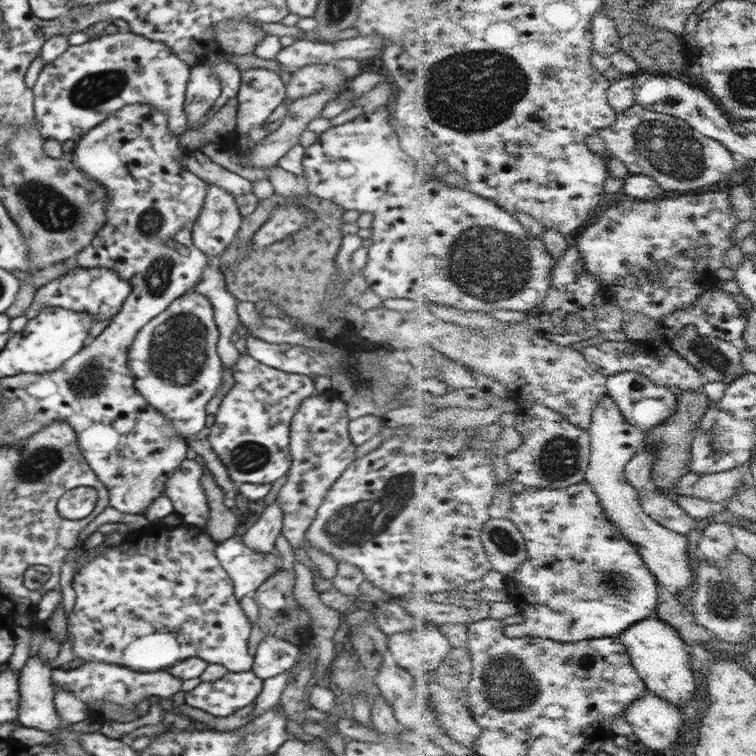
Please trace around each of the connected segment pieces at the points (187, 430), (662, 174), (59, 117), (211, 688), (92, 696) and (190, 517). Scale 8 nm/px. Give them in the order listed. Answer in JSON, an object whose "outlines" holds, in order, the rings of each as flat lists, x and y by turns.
{"outlines":[[[194,290,173,300,172,304,164,312,154,316,149,324,134,337,134,342,128,348,128,369,134,375,134,389,152,405,166,415,172,423,172,427,188,438,188,435,196,434,204,428,206,423,205,406,216,392,220,390,224,382,224,368,222,359,217,351,219,337,218,326,215,321,215,312,208,297,196,293]],[[638,103,628,111,620,113,615,126,600,134,606,139,609,157,623,160,632,173,654,176,659,184,670,193,703,195,704,190,708,190,710,186,724,182,724,180,732,180,738,168,734,153,721,140,706,136,706,133,699,132,686,120,649,110]],[[121,30,115,34,92,38,80,46,70,46,59,58,44,66,31,89,34,98,34,122,40,135,47,140,61,143,65,140,77,141,122,106,150,104,155,110,168,114,170,133,182,135,189,126,185,114,185,93,190,74,191,67,173,54,166,44,148,40,134,34,132,30]],[[231,672,211,682,201,682,185,692,184,702,214,716,230,716,252,704,263,689,263,680,249,672]],[[85,662,82,666,67,671,55,669,51,679,53,688,60,687,72,691,76,698,88,704,91,709,101,709,106,706,104,702,114,702,125,708,131,708,133,704,138,704,144,698,152,696,173,698,174,694,180,691,183,682,182,679,172,676,167,671,142,674,142,672,132,672,128,668,106,662]],[[186,458,182,460,180,468,170,476,170,480,166,480,164,494,172,501,183,524,204,528,209,522,210,507,200,485,200,478,205,472,200,459]]]}

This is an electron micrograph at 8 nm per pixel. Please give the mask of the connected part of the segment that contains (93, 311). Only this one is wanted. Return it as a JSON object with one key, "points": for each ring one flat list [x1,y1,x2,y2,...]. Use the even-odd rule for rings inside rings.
{"points":[[78,265,60,278,38,288,25,315,30,320,46,307,60,307,72,312,86,312,94,316,94,323,98,323,116,315,131,290,130,282,122,280,118,272,110,268,82,268]]}

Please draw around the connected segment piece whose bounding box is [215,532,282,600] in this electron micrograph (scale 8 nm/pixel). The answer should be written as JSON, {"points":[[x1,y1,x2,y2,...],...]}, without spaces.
{"points":[[240,532,218,544,215,551,221,566,233,581,237,600,253,597,265,580,282,568,281,557,276,551,260,554,244,543,243,536]]}

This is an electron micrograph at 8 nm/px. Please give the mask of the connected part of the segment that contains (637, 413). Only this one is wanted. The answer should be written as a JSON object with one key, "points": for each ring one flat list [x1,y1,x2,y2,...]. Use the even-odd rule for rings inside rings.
{"points":[[622,372,609,377,609,394,616,400,616,404,622,408,626,418,642,428,651,431,657,426,664,425,678,412,680,400,678,395,666,385,656,384,652,378,648,378,642,372]]}

